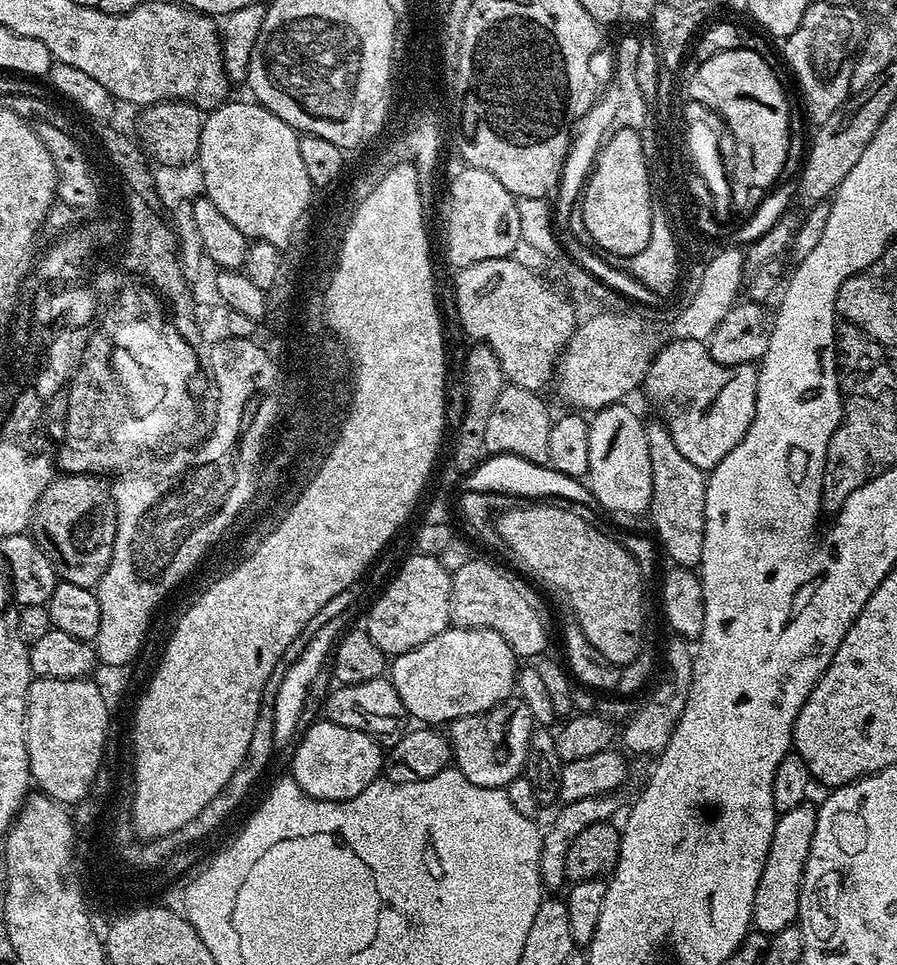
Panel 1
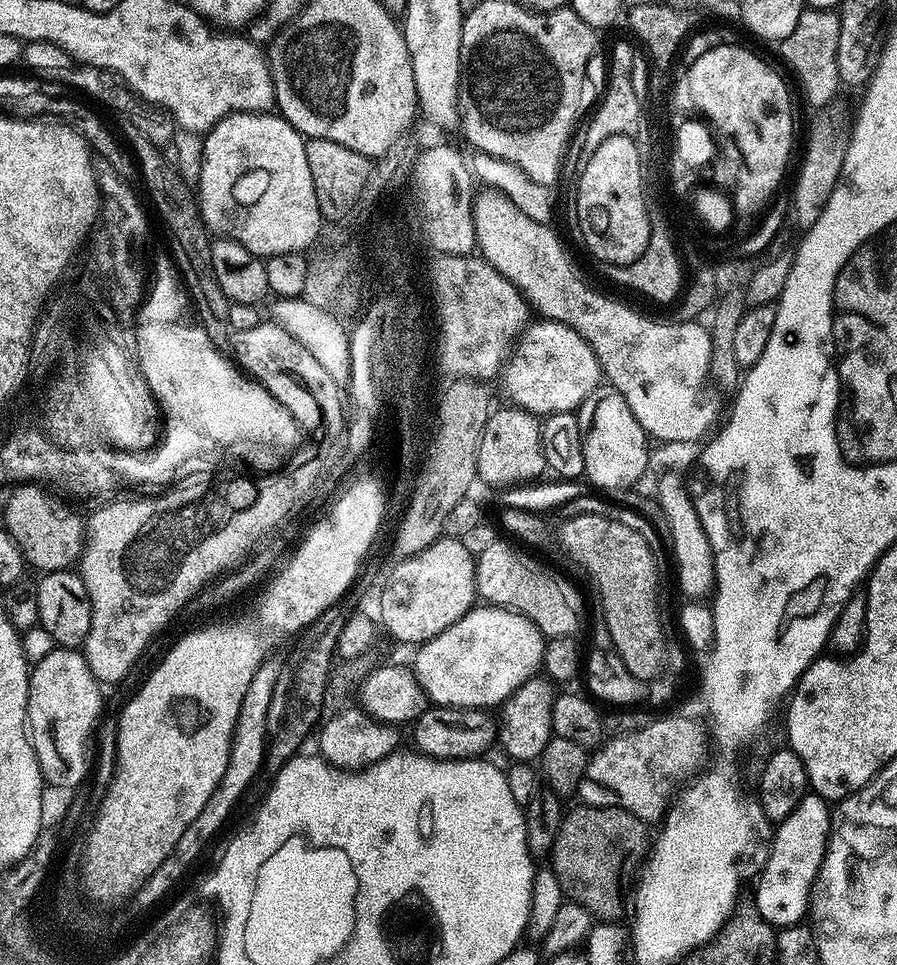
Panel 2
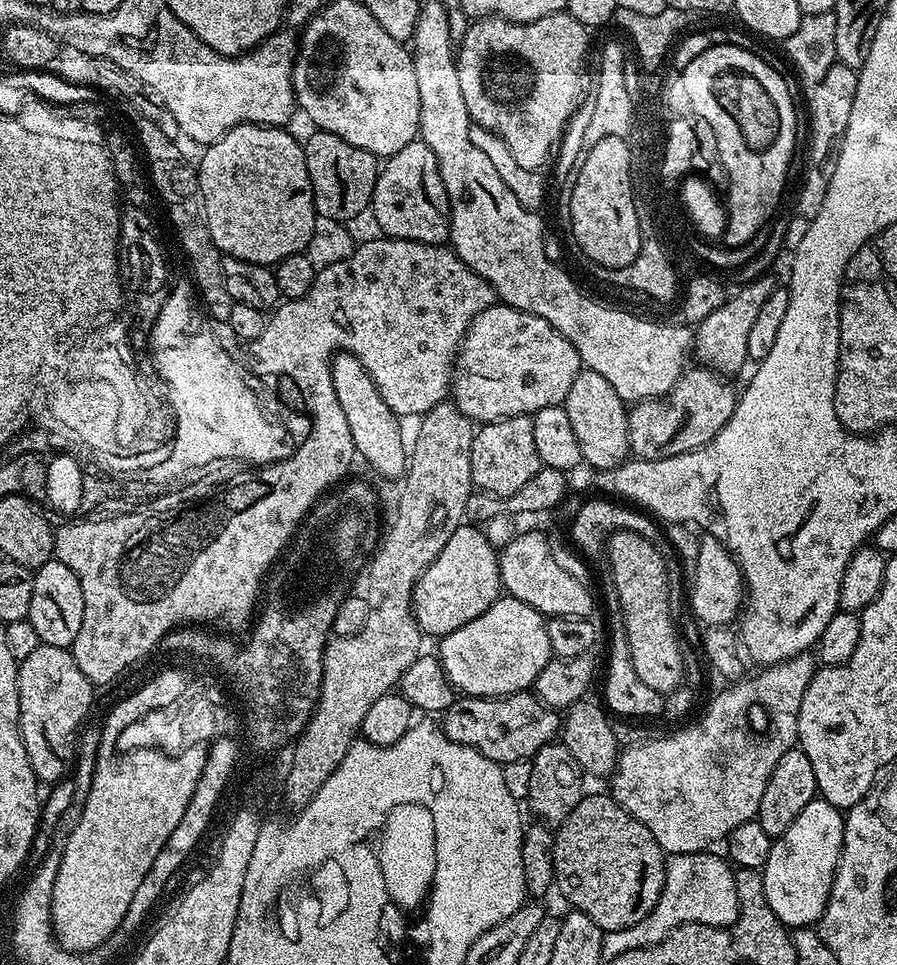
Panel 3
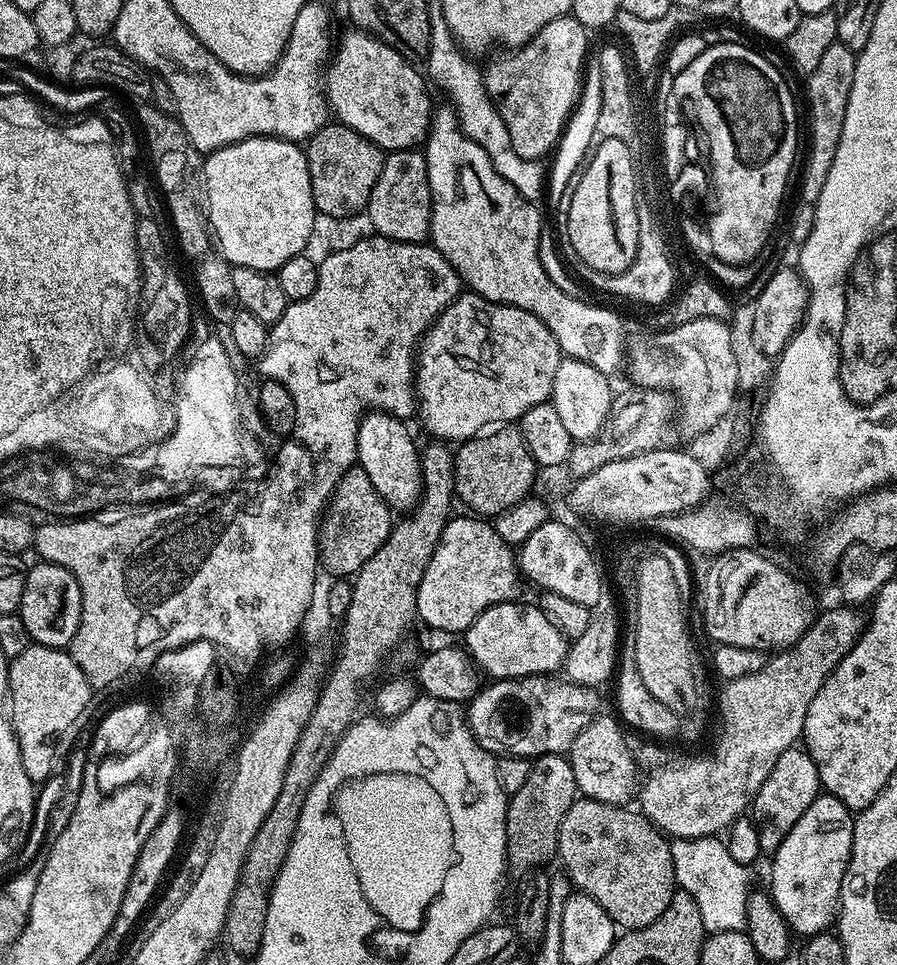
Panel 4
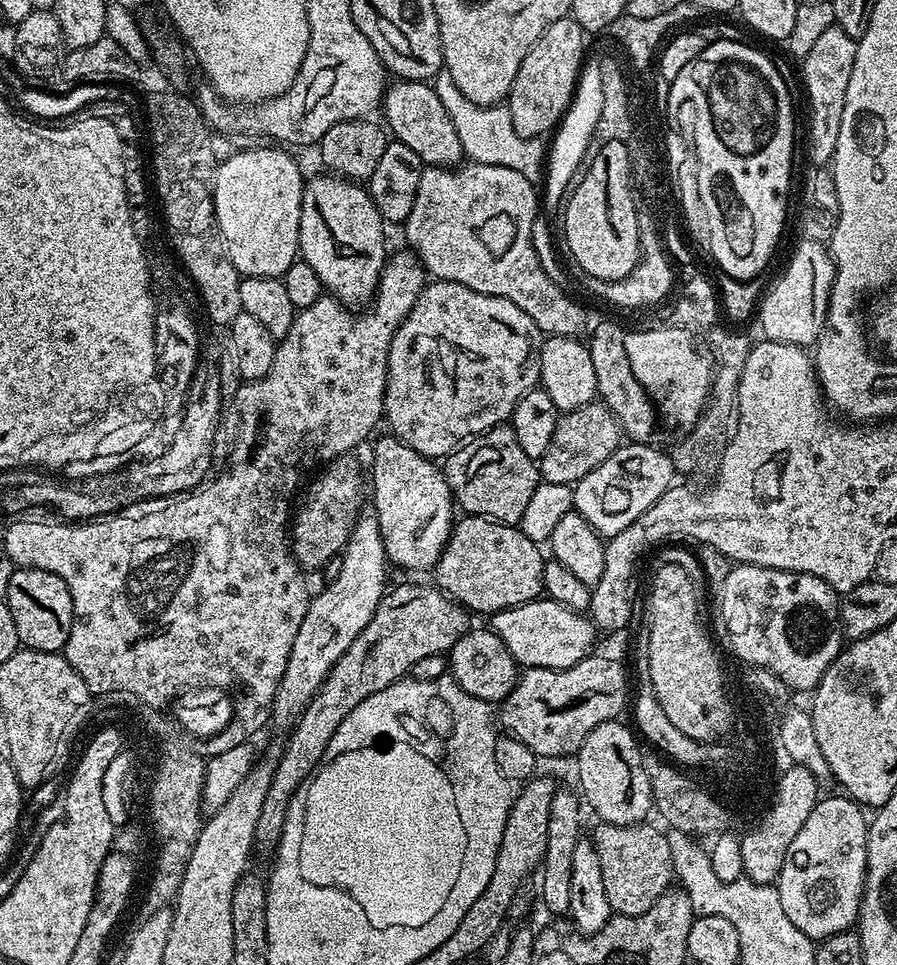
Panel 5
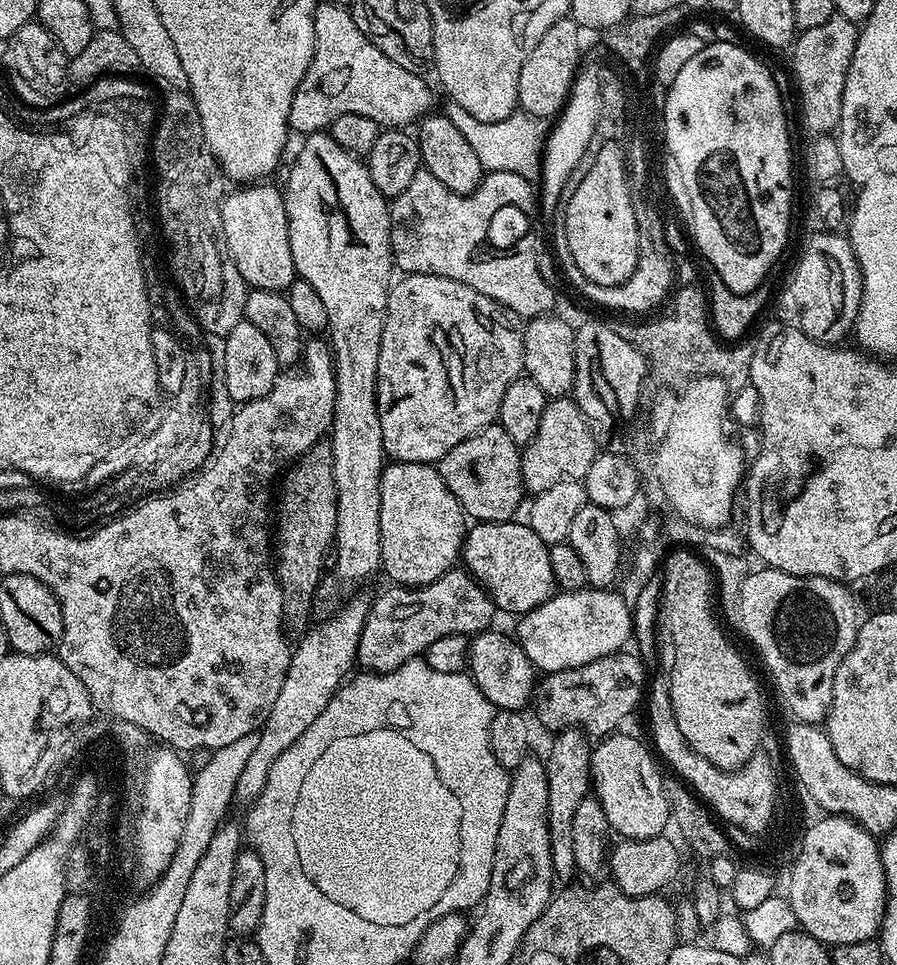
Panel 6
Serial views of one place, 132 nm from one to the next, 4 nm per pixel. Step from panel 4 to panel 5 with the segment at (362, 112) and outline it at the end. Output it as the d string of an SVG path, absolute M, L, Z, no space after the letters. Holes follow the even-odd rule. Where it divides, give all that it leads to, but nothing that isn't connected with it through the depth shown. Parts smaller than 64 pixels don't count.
M397 79L392 83L387 85L382 101L387 131L410 146L426 166L452 168L459 165L465 159L462 142L458 142L458 130L454 130L454 122L450 122L450 114L446 114L446 106L442 106L442 98L438 98L435 87L419 80Z

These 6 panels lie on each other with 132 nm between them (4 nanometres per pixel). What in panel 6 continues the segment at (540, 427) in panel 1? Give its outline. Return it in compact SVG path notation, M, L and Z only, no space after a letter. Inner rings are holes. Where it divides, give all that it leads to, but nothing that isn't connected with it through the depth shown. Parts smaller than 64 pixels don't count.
M499 423L489 424L481 432L458 442L454 450L439 460L440 477L473 521L485 524L508 522L515 517L512 515L519 510L520 503L522 508L526 500L520 477L520 454L521 449Z

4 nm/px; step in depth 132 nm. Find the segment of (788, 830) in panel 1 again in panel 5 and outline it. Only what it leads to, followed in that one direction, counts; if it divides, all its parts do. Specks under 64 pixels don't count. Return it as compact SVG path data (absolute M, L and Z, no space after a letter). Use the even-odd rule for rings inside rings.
M839 794L840 796L828 796L817 799L814 810L810 810L810 818L806 818L806 823L803 824L802 830L798 830L794 834L794 842L790 842L790 850L786 854L786 862L780 871L780 879L778 887L780 897L782 898L782 910L786 910L786 918L790 918L790 922L794 922L794 926L798 926L798 930L802 930L802 934L806 934L814 942L819 942L833 936L839 932L849 931L857 923L860 914L860 903L864 901L864 879L866 878L866 870L868 869L868 826L869 821L864 820L865 809L857 804L855 800L847 795Z

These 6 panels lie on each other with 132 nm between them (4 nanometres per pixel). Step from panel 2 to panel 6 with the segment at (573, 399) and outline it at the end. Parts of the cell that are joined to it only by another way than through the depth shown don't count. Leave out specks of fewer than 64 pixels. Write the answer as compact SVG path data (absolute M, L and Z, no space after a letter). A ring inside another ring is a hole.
M417 272L401 275L388 290L388 313L386 313L386 322L382 330L382 346L378 354L378 374L376 375L376 405L380 415L385 453L396 462L435 465L450 450L454 450L458 442L470 438L475 432L481 432L489 424L497 423L502 406L502 396L506 394L510 382L518 379L523 372L524 324L521 317L515 316L506 306L502 306L496 300L486 298L486 294L478 294L478 290L462 282Z

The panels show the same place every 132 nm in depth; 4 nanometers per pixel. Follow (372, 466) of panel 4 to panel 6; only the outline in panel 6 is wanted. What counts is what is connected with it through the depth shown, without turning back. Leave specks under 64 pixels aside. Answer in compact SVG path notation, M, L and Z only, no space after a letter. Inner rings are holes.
M388 462L380 475L380 563L396 586L429 584L457 567L466 535L464 507L442 482L439 467Z

